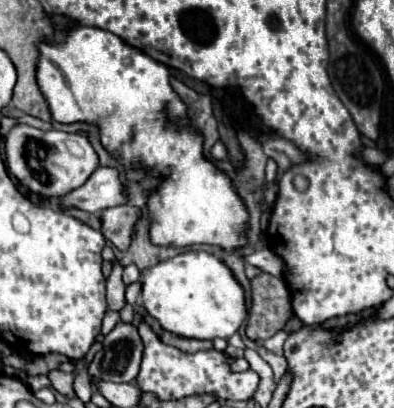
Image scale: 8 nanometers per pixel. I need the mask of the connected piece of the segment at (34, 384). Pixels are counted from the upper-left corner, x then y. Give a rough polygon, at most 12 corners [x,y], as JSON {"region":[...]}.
{"region":[[47,375],[27,377],[25,385],[31,391],[39,391],[43,387],[51,387]]}

